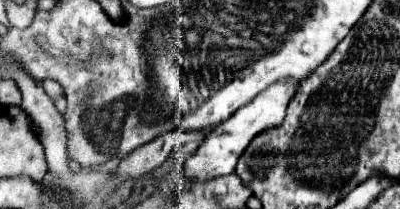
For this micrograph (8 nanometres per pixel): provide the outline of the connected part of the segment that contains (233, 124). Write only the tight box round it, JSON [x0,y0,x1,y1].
[181,81,299,181]

